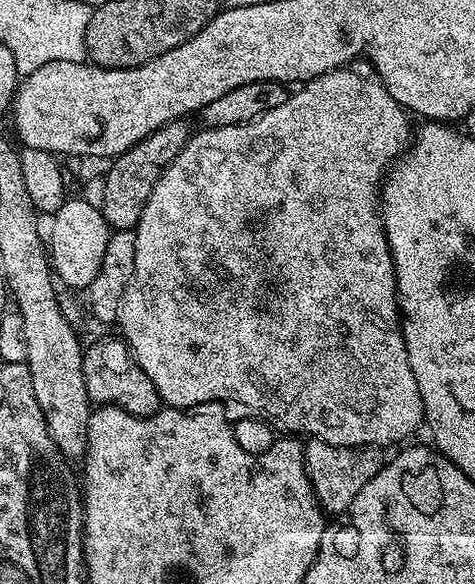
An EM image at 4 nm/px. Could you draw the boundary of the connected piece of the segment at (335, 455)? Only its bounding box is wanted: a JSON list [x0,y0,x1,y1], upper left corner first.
[304,437,386,514]

